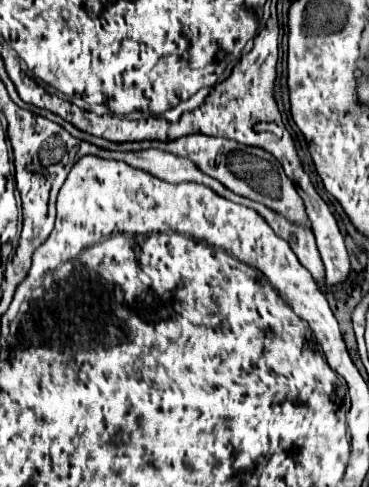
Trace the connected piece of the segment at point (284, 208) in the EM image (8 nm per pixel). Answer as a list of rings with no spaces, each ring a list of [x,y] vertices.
[[[60,123],[62,127],[66,127],[74,137],[78,139],[84,139],[88,137],[90,143],[102,147],[102,149],[112,149],[112,151],[140,151],[140,149],[162,149],[162,151],[170,151],[178,157],[186,157],[190,159],[200,171],[204,171],[206,175],[218,179],[222,185],[226,185],[230,191],[242,195],[242,197],[248,197],[252,201],[258,201],[258,203],[264,203],[266,207],[278,211],[280,215],[284,215],[288,221],[294,221],[294,223],[302,223],[302,225],[308,225],[308,217],[306,217],[306,211],[304,211],[304,203],[300,199],[300,195],[296,193],[296,187],[294,183],[286,177],[286,173],[282,171],[282,165],[278,163],[276,157],[272,157],[268,151],[260,149],[260,147],[244,147],[244,149],[238,149],[238,151],[230,151],[230,153],[222,153],[222,141],[224,139],[216,139],[216,137],[208,137],[208,135],[202,135],[202,133],[196,133],[196,135],[186,135],[186,137],[180,137],[180,139],[174,139],[174,141],[168,141],[168,143],[162,143],[162,141],[136,141],[136,143],[112,143],[112,141],[106,141],[106,139],[98,139],[98,137],[92,137],[92,135],[86,135],[82,131],[78,131],[74,125],[70,123]]]

